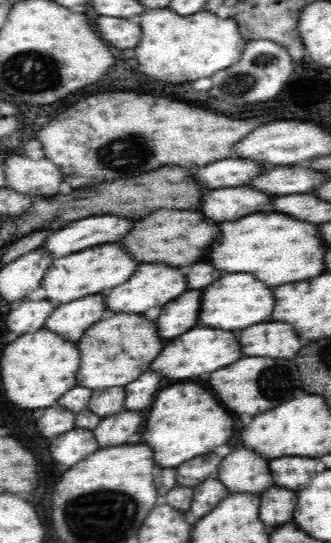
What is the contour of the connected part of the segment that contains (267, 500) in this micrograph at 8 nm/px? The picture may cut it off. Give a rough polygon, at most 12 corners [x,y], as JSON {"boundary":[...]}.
{"boundary":[[270,487],[262,495],[260,519],[278,527],[292,521],[296,493]]}

